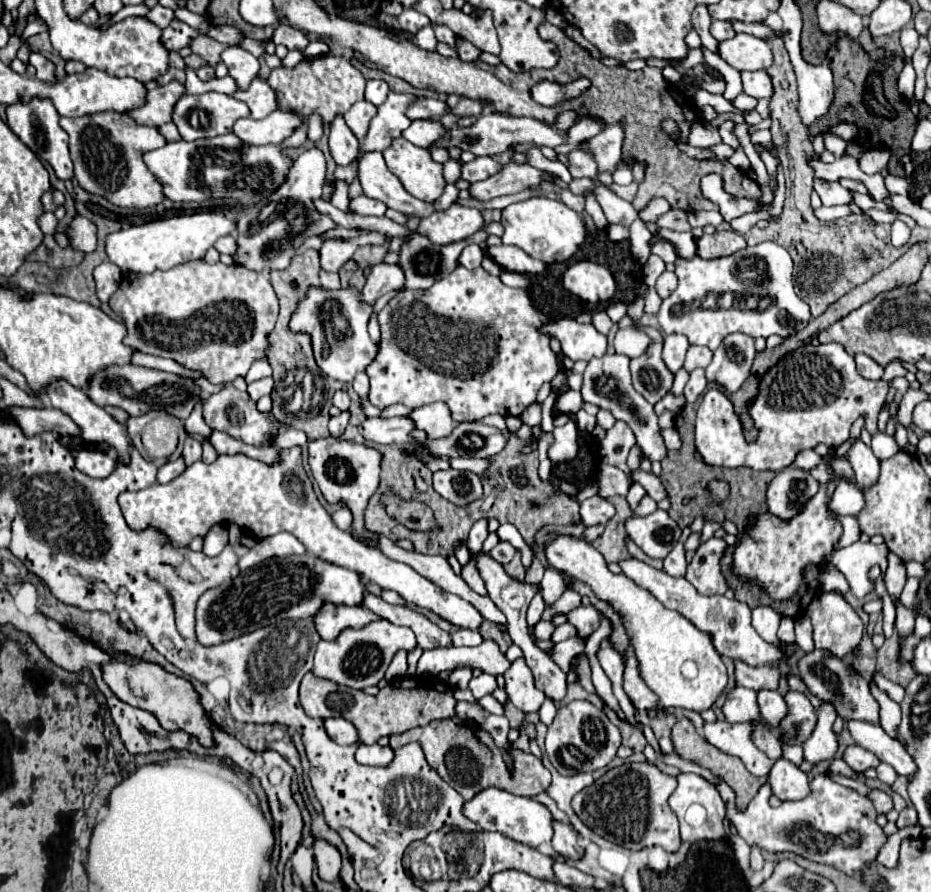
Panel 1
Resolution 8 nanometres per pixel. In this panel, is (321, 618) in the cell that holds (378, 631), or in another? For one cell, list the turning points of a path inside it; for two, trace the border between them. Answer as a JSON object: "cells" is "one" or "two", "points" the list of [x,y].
{"cells":"two","points":[[320,639],[335,640],[347,628],[361,629],[371,622],[382,619]]}

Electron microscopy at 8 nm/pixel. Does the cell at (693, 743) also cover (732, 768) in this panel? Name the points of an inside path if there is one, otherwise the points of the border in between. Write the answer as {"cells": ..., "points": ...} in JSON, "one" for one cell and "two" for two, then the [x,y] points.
{"cells":"one","points":[[713,753]]}

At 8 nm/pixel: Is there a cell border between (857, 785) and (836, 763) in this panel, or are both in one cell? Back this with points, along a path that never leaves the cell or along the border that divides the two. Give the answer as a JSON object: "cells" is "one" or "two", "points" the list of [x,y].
{"cells":"two","points":[[827,771],[831,772],[831,774],[849,777],[850,779],[857,778]]}

